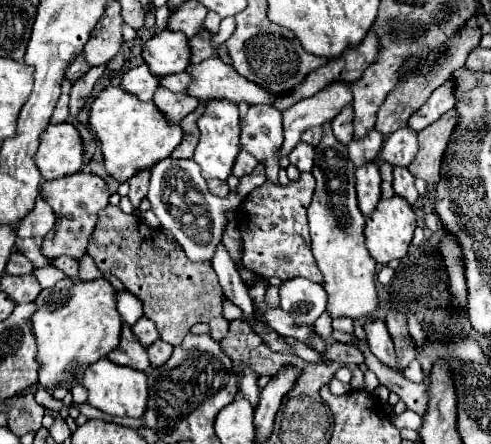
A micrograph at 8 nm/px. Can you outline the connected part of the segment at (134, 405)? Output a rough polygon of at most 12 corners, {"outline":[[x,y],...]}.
{"outline":[[99,359],[83,371],[87,403],[117,417],[143,417],[143,371]]}

